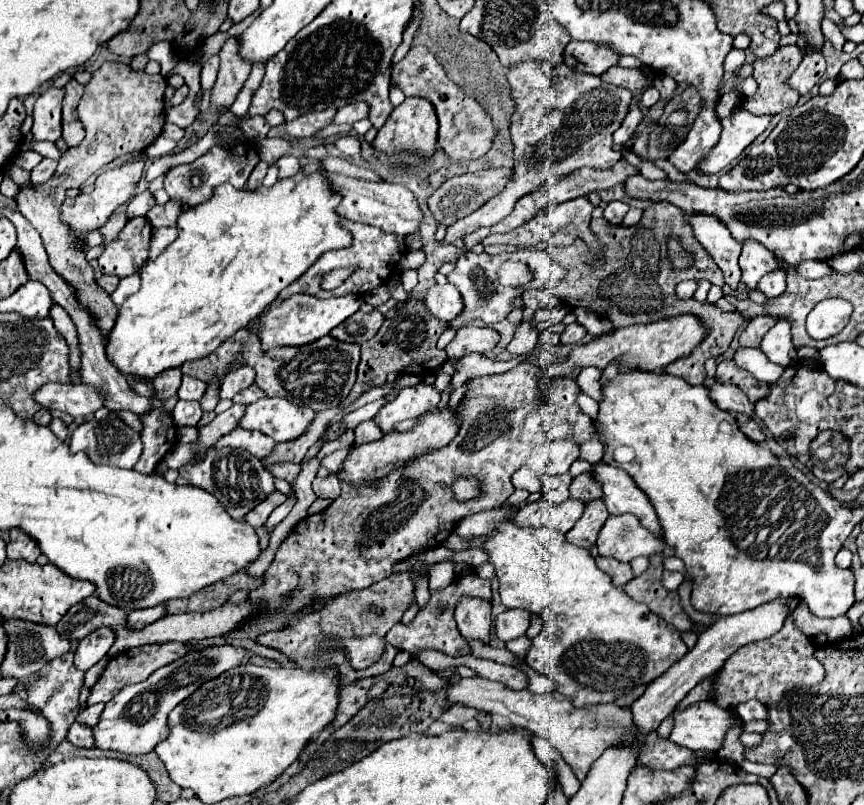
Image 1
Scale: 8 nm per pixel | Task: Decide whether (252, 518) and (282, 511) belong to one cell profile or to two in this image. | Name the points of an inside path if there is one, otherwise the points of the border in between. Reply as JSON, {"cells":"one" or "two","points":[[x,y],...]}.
{"cells":"two","points":[[264,526],[271,513],[278,506],[284,504],[289,498]]}

